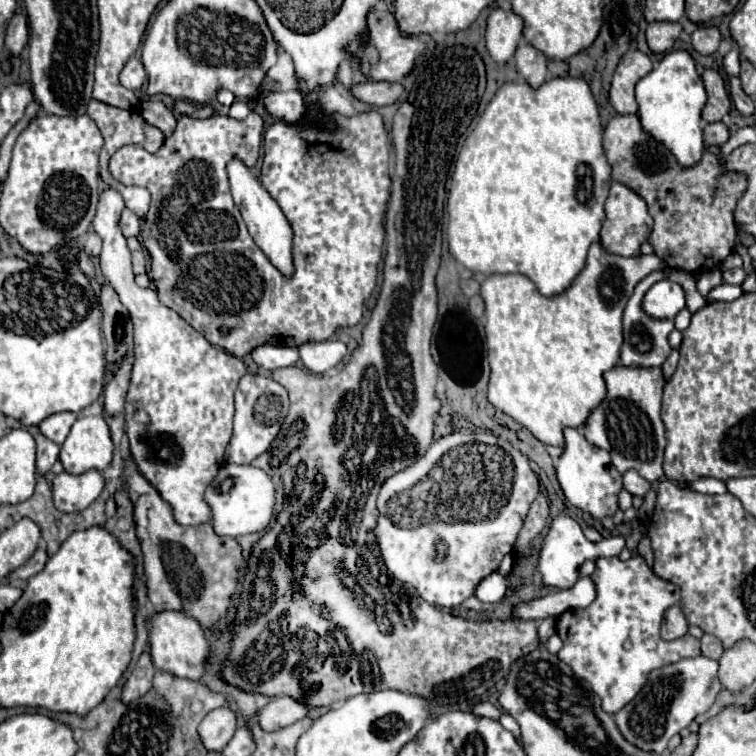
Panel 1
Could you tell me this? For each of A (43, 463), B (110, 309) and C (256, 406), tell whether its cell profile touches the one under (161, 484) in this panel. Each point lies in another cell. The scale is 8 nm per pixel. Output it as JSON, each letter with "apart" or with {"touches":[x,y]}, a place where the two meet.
{"A":"apart","B":{"touches":[125,308]},"C":{"touches":[233,415]}}

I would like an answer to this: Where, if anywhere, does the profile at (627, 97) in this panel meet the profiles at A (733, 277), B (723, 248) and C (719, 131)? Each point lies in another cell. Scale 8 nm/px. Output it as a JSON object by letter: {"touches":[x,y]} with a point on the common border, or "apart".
{"A":"apart","B":{"touches":[627,114]},"C":"apart"}

